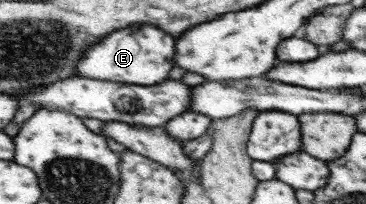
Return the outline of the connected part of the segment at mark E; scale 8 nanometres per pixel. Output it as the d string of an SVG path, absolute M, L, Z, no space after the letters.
M154 25L128 27L128 31L116 31L116 35L108 35L104 43L98 43L92 47L92 51L84 54L77 75L86 79L153 86L170 77L170 71L174 69L174 55L176 39L164 29Z

